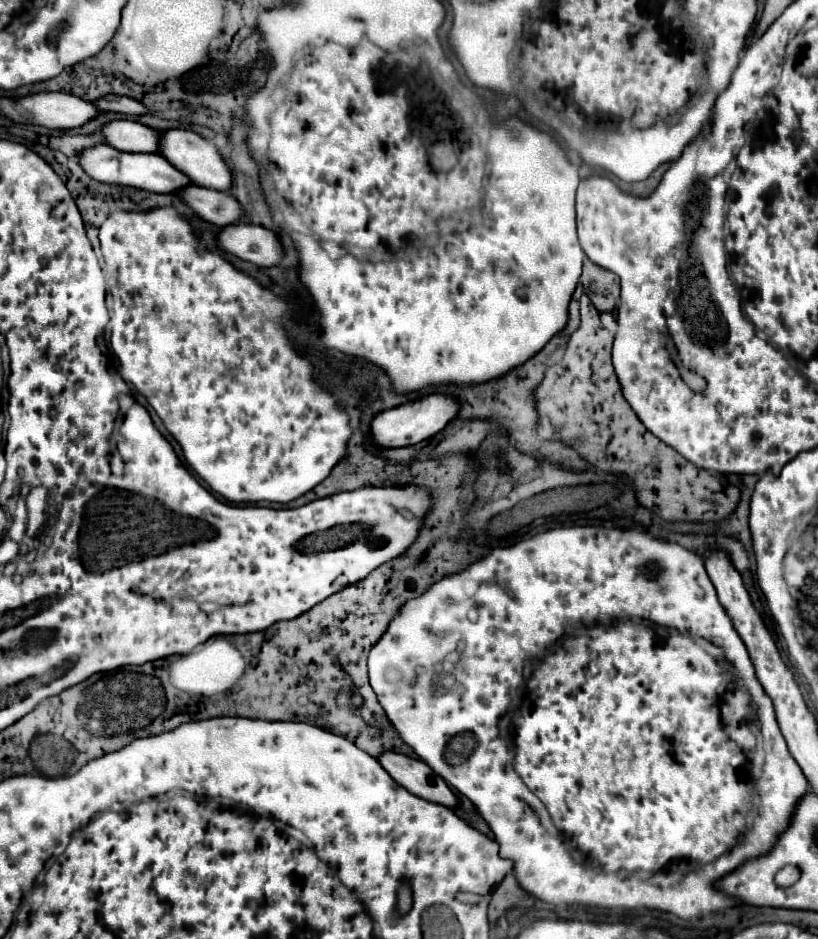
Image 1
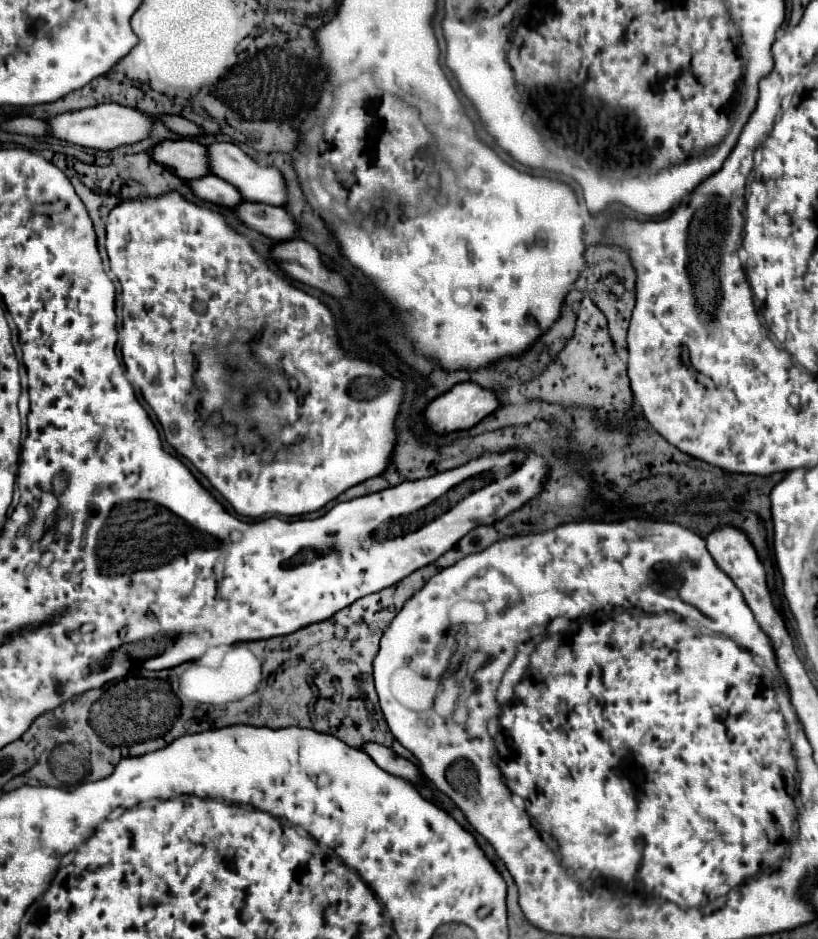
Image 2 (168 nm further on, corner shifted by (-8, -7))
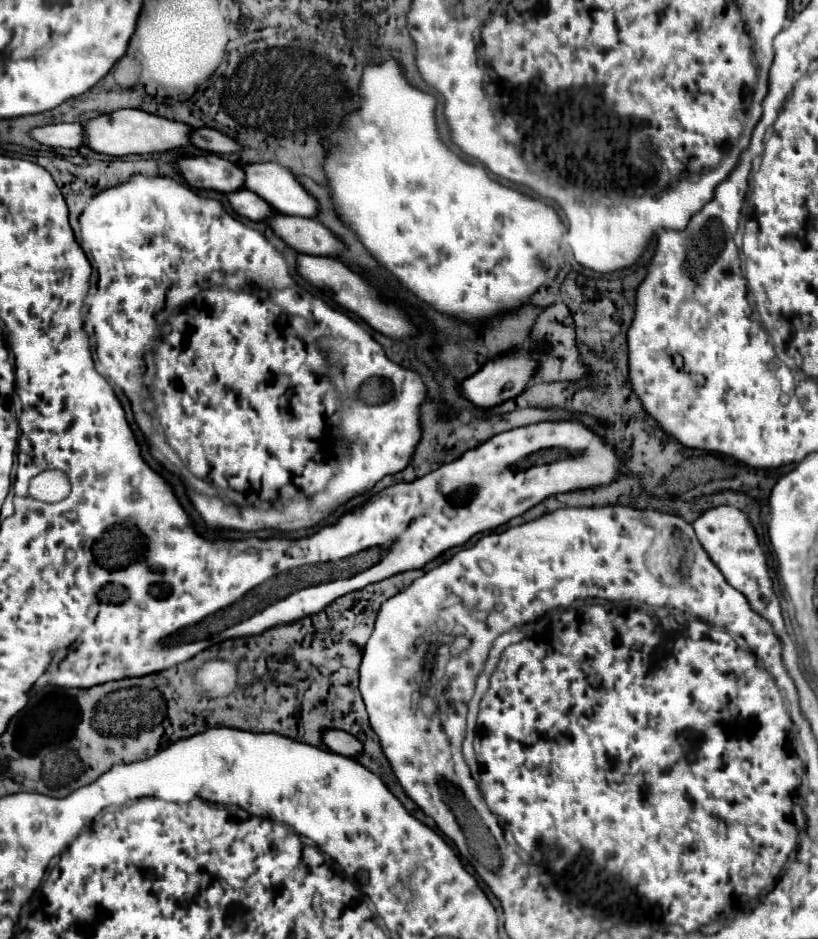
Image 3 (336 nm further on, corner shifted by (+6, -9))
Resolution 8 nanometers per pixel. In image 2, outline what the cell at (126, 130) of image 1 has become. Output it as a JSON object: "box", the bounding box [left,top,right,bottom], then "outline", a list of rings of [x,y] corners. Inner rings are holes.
{"box":[153,140,211,180],"outline":[[[167,140],[155,148],[153,158],[183,180],[195,180],[211,174],[209,150],[195,140]]]}

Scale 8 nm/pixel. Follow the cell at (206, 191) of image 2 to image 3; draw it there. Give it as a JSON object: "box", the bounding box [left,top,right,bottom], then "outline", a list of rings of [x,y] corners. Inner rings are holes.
{"box":[225,190,275,220],"outline":[[[241,190],[241,192],[227,192],[225,194],[229,206],[235,210],[235,214],[239,216],[245,216],[249,220],[265,220],[269,216],[275,214],[275,210],[265,204],[259,196],[255,196],[253,192],[249,190]]]}

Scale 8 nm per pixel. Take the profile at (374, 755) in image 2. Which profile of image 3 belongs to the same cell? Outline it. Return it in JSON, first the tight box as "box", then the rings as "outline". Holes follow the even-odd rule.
{"box":[323,730,363,758],"outline":[[[327,730],[323,734],[323,742],[329,750],[341,754],[341,756],[347,756],[347,758],[357,758],[361,752],[363,752],[363,744],[355,738],[355,736],[349,736],[347,732],[341,732],[341,730]]]}

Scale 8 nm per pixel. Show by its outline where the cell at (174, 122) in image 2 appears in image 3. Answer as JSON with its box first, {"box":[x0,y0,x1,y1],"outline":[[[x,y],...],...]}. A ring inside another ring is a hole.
{"box":[193,128,241,154],"outline":[[[193,128],[193,146],[213,154],[231,154],[241,150],[235,140],[231,140],[229,136],[223,136],[213,128]]]}

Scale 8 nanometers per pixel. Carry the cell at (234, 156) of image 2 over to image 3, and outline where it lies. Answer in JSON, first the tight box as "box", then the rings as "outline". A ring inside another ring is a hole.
{"box":[241,162,317,218],"outline":[[[275,162],[243,164],[241,168],[245,172],[243,186],[261,196],[261,200],[277,212],[303,218],[313,218],[317,214],[315,198],[303,190],[291,170]]]}

